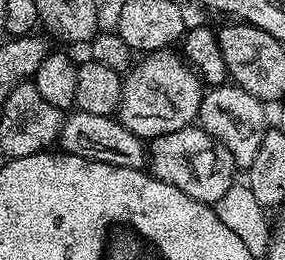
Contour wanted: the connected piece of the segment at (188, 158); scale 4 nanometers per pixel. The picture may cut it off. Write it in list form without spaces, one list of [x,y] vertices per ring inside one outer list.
[[[190,125],[148,140],[147,167],[159,181],[175,185],[175,189],[187,193],[187,197],[210,205],[217,203],[219,197],[233,187],[239,174],[238,165],[229,150],[216,143],[199,125]]]

